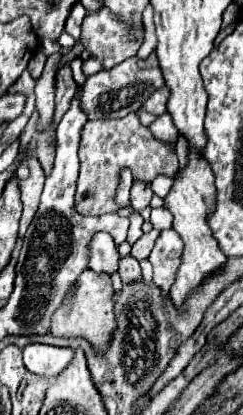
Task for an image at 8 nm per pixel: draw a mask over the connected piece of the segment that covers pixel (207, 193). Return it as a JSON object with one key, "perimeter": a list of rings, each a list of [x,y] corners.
{"perimeter":[[[189,153],[187,155],[187,169],[175,177],[173,189],[165,197],[165,207],[175,217],[173,229],[179,233],[179,237],[185,243],[183,263],[177,271],[177,279],[171,289],[171,299],[173,299],[173,305],[179,313],[185,313],[183,301],[187,299],[187,295],[227,263],[227,257],[221,251],[221,247],[217,247],[217,241],[213,239],[213,231],[209,231],[209,223],[207,223],[209,211],[213,211],[215,195],[217,195],[217,191],[213,185],[213,173],[211,173],[209,163],[201,155]]]}

